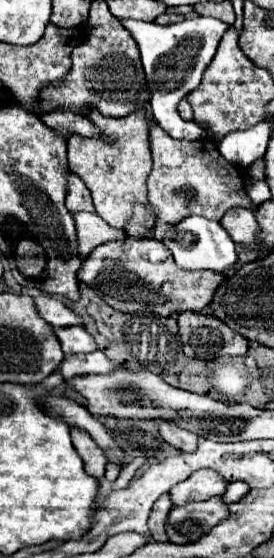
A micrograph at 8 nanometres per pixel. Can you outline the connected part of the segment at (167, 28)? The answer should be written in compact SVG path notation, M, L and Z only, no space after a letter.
M193 17L173 25L157 25L137 19L119 19L119 21L139 45L147 87L151 91L151 109L155 123L163 127L163 131L167 131L173 139L203 137L205 129L199 127L197 123L185 123L177 113L177 105L183 97L187 97L193 89L199 87L201 77L207 65L213 61L219 42L229 25L213 17Z

